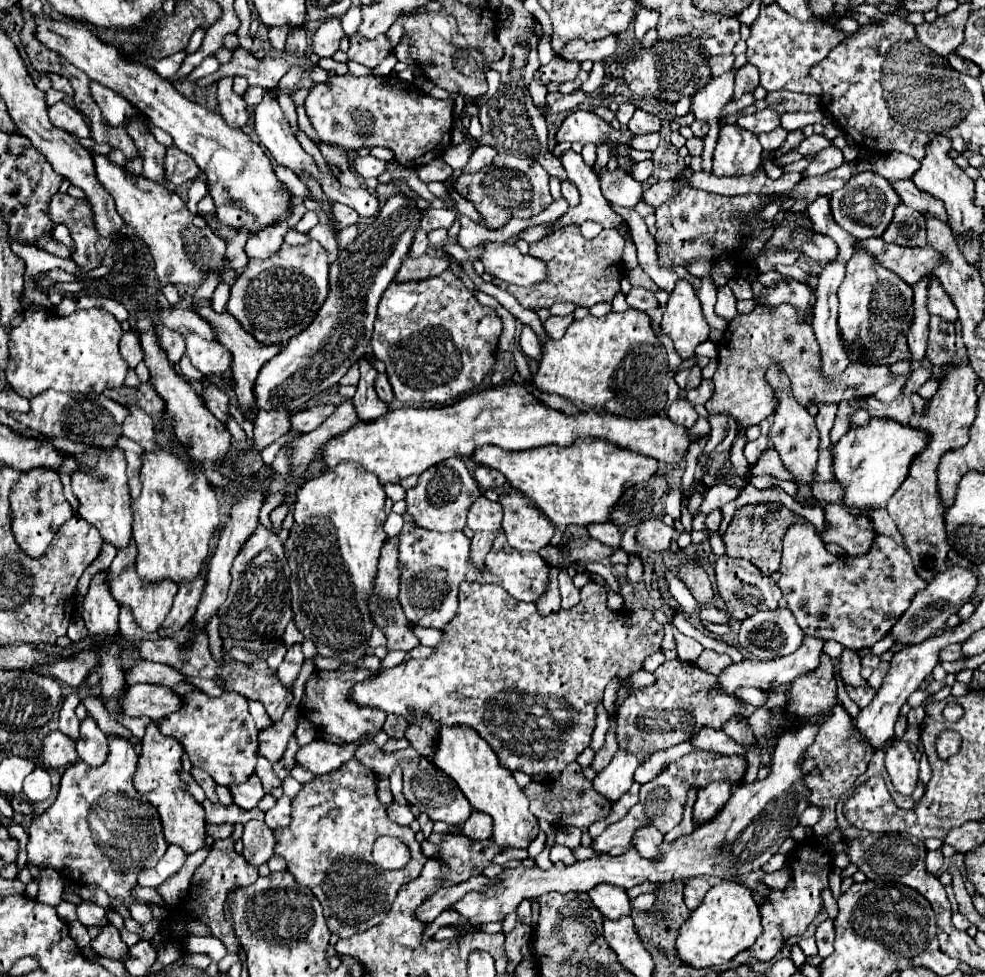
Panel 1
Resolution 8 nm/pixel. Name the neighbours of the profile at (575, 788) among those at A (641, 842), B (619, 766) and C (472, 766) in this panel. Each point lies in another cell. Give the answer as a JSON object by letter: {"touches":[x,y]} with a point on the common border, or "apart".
{"A":"apart","B":{"touches":[601,793]},"C":{"touches":[528,804]}}

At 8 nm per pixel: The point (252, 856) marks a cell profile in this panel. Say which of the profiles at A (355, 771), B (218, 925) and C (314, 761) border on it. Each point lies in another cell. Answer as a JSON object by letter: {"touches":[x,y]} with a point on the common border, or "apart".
{"A":{"touches":[275,841]},"B":{"touches":[247,861]},"C":"apart"}

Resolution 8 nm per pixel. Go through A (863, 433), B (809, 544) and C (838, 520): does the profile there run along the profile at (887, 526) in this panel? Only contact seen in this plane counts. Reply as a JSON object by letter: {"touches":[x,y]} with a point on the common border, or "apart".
{"A":{"touches":[873,509]},"B":{"touches":[891,538]},"C":{"touches":[870,521]}}

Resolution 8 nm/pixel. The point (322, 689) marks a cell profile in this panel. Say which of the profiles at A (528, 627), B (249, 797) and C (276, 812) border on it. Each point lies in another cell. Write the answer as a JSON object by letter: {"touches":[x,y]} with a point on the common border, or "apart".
{"A":{"touches":[360,704]},"B":"apart","C":"apart"}

